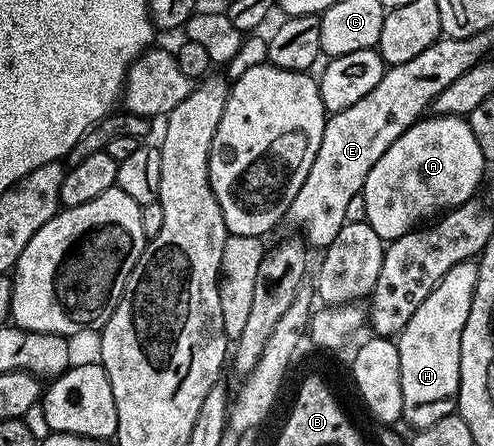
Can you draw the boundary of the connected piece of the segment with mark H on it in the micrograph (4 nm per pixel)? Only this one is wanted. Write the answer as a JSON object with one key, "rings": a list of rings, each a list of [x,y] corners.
{"rings":[[[471,259],[464,263],[456,263],[440,283],[416,307],[412,319],[408,319],[406,326],[396,338],[400,351],[400,391],[404,395],[402,421],[410,424],[411,430],[432,427],[444,415],[455,412],[458,407],[458,388],[460,387],[460,339],[464,335],[464,323],[468,323],[468,311],[472,311],[472,299],[478,282],[478,261]]]}

